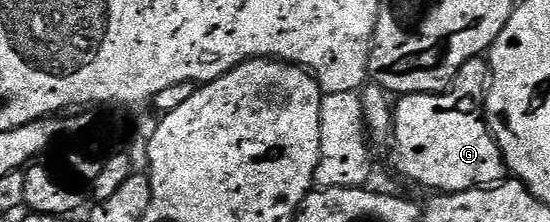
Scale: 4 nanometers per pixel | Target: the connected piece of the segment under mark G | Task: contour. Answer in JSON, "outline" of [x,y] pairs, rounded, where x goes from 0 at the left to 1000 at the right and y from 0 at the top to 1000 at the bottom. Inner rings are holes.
{"outline":[[[871,252],[851,270],[816,374],[813,401],[793,423],[733,423],[715,482],[716,748],[745,820],[776,838],[782,865],[835,874],[845,856],[873,856],[922,815],[920,725],[880,527],[880,446],[891,378],[891,284]]]}

